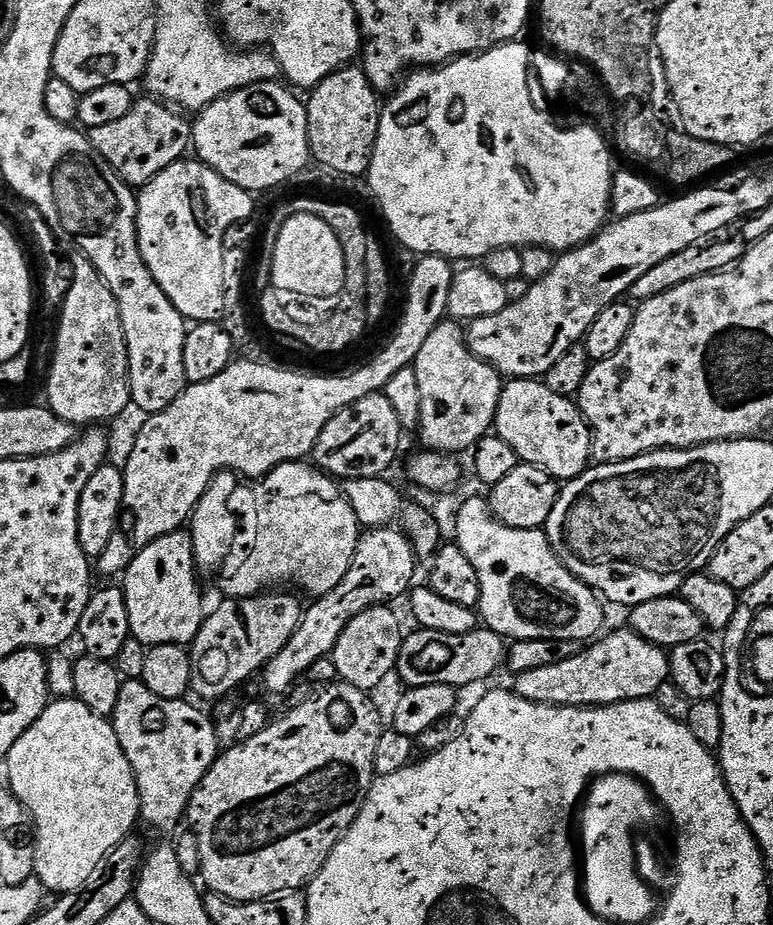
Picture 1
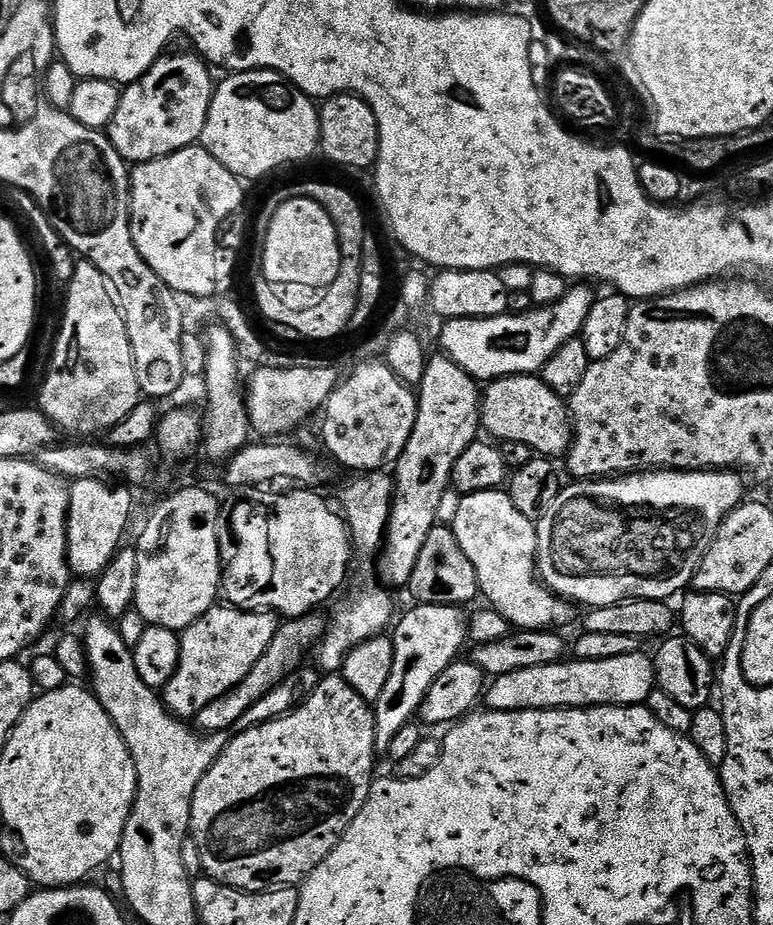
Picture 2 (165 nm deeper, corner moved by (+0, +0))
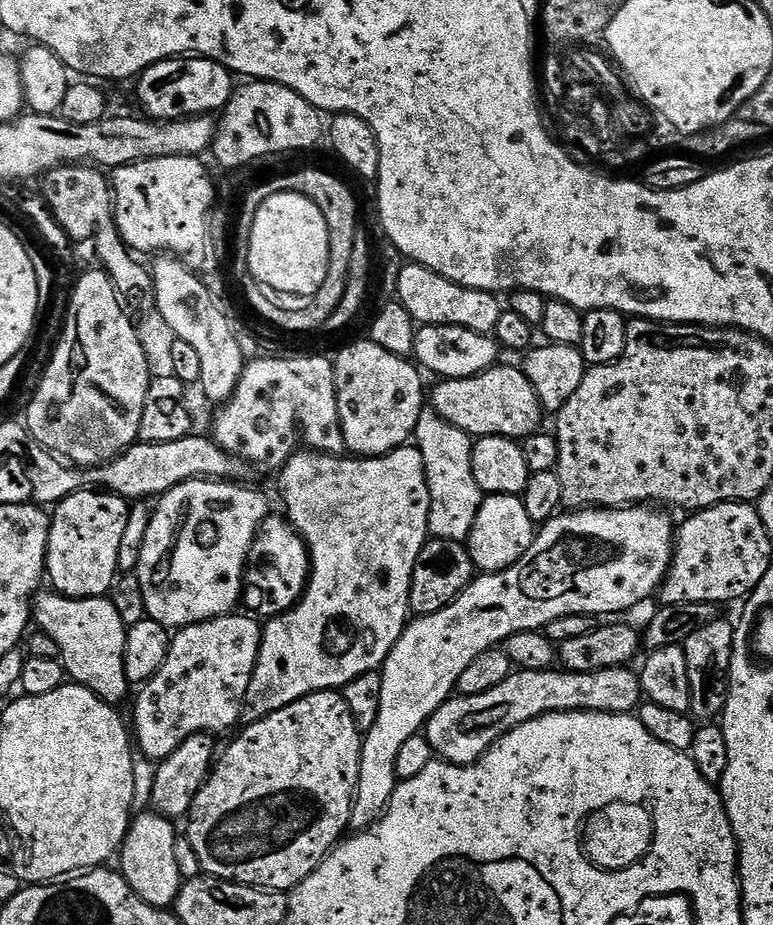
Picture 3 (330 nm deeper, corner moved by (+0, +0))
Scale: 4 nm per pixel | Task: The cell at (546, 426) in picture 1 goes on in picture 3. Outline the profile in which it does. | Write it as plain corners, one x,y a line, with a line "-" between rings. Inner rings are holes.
519,367
487,368
477,376
461,380
441,379
437,384
440,385
430,392
431,407
435,408
436,413
446,422
458,426
473,438
509,436
511,440
519,441
541,427
542,409
538,394
534,392
534,386
530,386
526,374

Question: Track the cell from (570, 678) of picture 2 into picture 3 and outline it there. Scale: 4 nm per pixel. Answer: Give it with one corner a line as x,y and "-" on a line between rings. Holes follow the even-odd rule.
631,667
607,668
597,672
513,671
494,690
473,696
453,695
428,720
426,735
433,753
450,764
472,764
510,730
547,712
623,712
632,714
642,703
639,675

